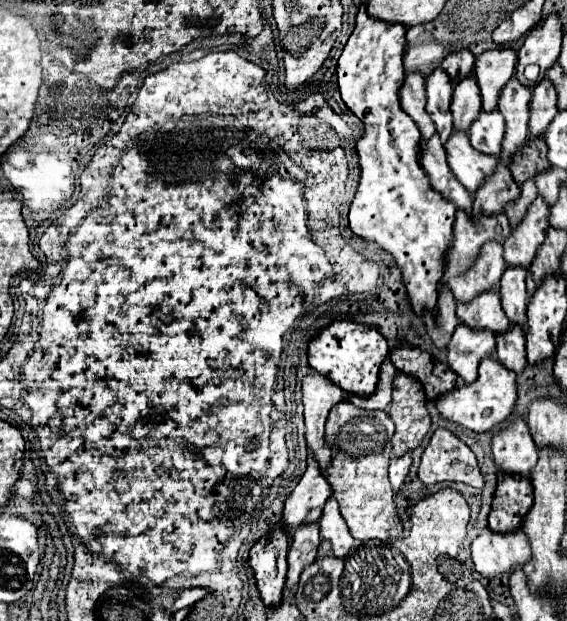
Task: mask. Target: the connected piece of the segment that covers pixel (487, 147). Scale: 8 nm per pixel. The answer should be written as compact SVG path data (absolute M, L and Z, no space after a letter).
M499 110L481 112L477 120L473 120L469 128L471 146L483 154L499 156L501 154L501 140L505 134L505 120Z

